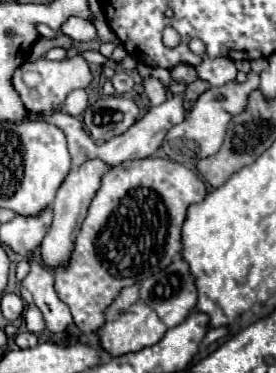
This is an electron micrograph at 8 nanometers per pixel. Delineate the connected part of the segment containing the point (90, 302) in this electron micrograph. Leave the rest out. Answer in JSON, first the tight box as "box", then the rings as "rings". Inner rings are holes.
{"box":[55,157,205,335],"rings":[[[161,157],[121,163],[121,167],[113,167],[103,175],[101,187],[89,205],[83,229],[75,239],[71,265],[67,269],[55,271],[55,291],[59,299],[69,307],[73,323],[81,333],[89,335],[101,329],[105,323],[103,313],[121,293],[121,289],[163,271],[181,253],[181,227],[187,217],[187,207],[203,201],[205,195],[205,183],[193,171],[179,165],[177,161]]]}

